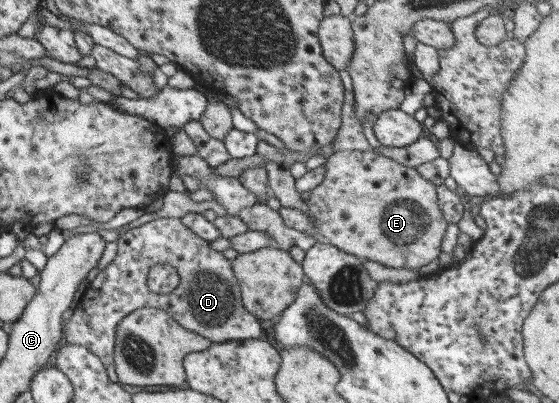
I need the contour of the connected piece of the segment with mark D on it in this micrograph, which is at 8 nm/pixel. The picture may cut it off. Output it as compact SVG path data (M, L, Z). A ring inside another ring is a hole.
M157 218L151 221L148 221L138 227L133 227L128 229L125 232L122 232L116 241L117 251L114 255L114 258L102 269L98 270L94 279L90 281L90 283L86 286L85 292L80 296L80 299L73 305L72 317L68 319L68 321L63 322L63 339L64 343L70 343L70 345L80 345L80 347L84 347L84 349L88 349L92 355L96 355L98 359L100 359L100 363L104 365L104 371L106 371L106 375L108 375L110 381L118 382L116 371L114 369L114 336L116 336L116 324L118 321L134 311L134 309L138 309L141 307L150 307L151 305L154 308L162 308L165 313L168 313L180 326L192 331L196 332L196 334L210 340L210 343L220 343L225 341L232 340L244 340L244 339L252 339L263 337L262 330L260 329L260 325L258 323L258 319L254 318L250 313L247 313L246 309L244 309L241 303L240 289L238 287L238 283L236 283L236 279L234 279L234 273L232 273L232 267L230 267L230 260L223 257L220 251L212 250L208 245L208 241L204 241L204 239L200 239L200 237L196 237L196 233L192 233L192 230L185 225L182 225L180 218ZM158 263L166 263L174 266L176 269L176 274L178 274L178 285L170 293L166 293L166 295L155 295L148 289L148 285L146 285L146 274L148 274L148 270L154 264Z

